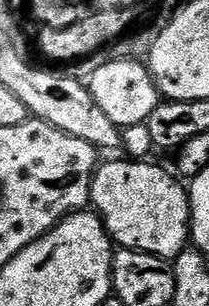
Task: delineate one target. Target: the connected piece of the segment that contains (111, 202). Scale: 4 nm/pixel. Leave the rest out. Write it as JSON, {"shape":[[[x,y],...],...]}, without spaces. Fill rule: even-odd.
{"shape":[[[148,159],[108,161],[92,174],[90,205],[120,249],[174,259],[190,241],[192,202],[183,180]]]}

